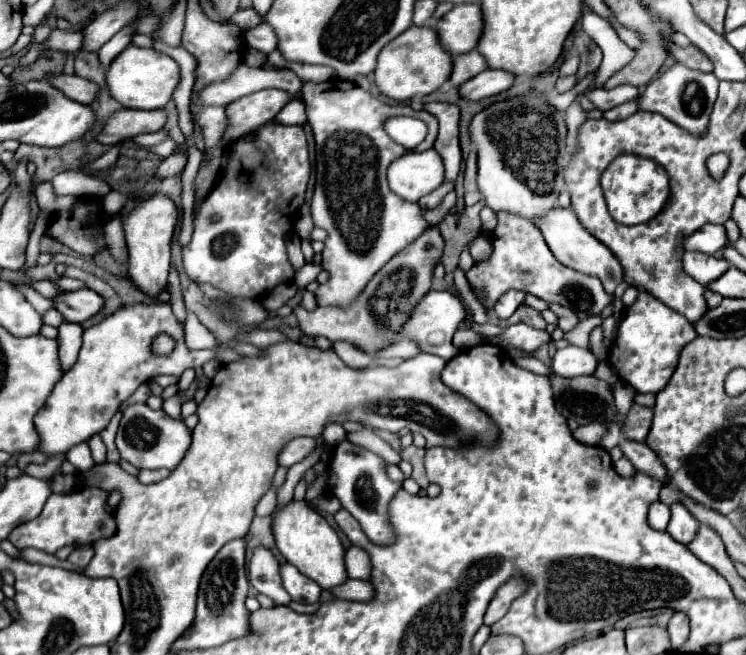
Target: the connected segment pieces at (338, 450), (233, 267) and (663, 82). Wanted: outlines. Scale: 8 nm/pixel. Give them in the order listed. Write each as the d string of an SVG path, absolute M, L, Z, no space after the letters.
M344 440L334 448L326 468L328 490L332 490L340 504L360 522L362 530L374 544L390 544L394 540L392 528L388 524L388 502L400 490L400 486L388 478L386 466L388 462L382 456Z
M266 122L254 132L238 138L228 150L228 164L220 182L206 196L194 224L194 236L182 250L186 274L194 282L208 282L236 298L258 300L278 284L292 282L294 268L288 262L286 240L294 228L304 194L310 180L310 156L304 126L284 126L280 122Z
M676 62L668 72L664 72L660 78L652 80L644 94L638 98L640 110L650 110L650 112L660 112L692 136L704 136L708 132L708 120L714 108L718 96L718 80L712 74L702 74L696 70L686 68L684 64Z

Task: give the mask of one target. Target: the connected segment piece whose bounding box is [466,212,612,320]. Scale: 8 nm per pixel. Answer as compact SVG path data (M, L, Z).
M500 212L498 226L492 236L492 246L494 252L490 260L474 264L472 270L466 274L470 288L482 294L484 306L488 310L492 310L496 300L508 290L522 290L542 298L544 302L558 302L562 306L568 306L580 320L600 316L602 310L612 302L612 296L604 292L602 282L596 276L586 276L558 262L544 242L542 232L526 218Z

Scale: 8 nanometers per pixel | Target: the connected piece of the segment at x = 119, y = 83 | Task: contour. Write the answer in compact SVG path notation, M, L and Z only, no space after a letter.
M130 44L124 52L120 52L116 60L112 60L104 80L106 80L108 94L124 108L158 110L172 98L172 92L180 80L180 68L170 56L154 48L138 48Z

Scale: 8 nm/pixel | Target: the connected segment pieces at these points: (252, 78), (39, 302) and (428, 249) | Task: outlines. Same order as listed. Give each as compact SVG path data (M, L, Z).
M240 62L236 72L232 72L232 76L228 80L212 82L212 84L204 86L202 92L198 94L198 102L204 106L208 106L208 104L226 106L226 104L238 100L240 96L252 94L262 88L280 88L280 90L290 92L290 96L298 96L302 82L290 70L288 72L270 72L270 70L262 70L262 68L252 68L246 62Z
M16 286L22 294L24 294L24 298L34 306L34 310L36 312L40 312L40 314L44 314L46 310L50 310L52 308L52 302L48 300L48 298L44 298L44 296L40 296L34 288L30 288L30 286Z
M430 226L416 242L398 252L376 276L366 284L364 292L356 296L356 300L348 308L332 308L322 306L314 312L304 310L304 306L294 308L294 316L298 318L298 326L306 336L326 336L328 340L348 340L362 348L364 352L376 352L378 348L390 344L396 338L400 326L408 320L408 314L418 304L418 300L430 290L432 270L442 254L444 240L436 226Z

